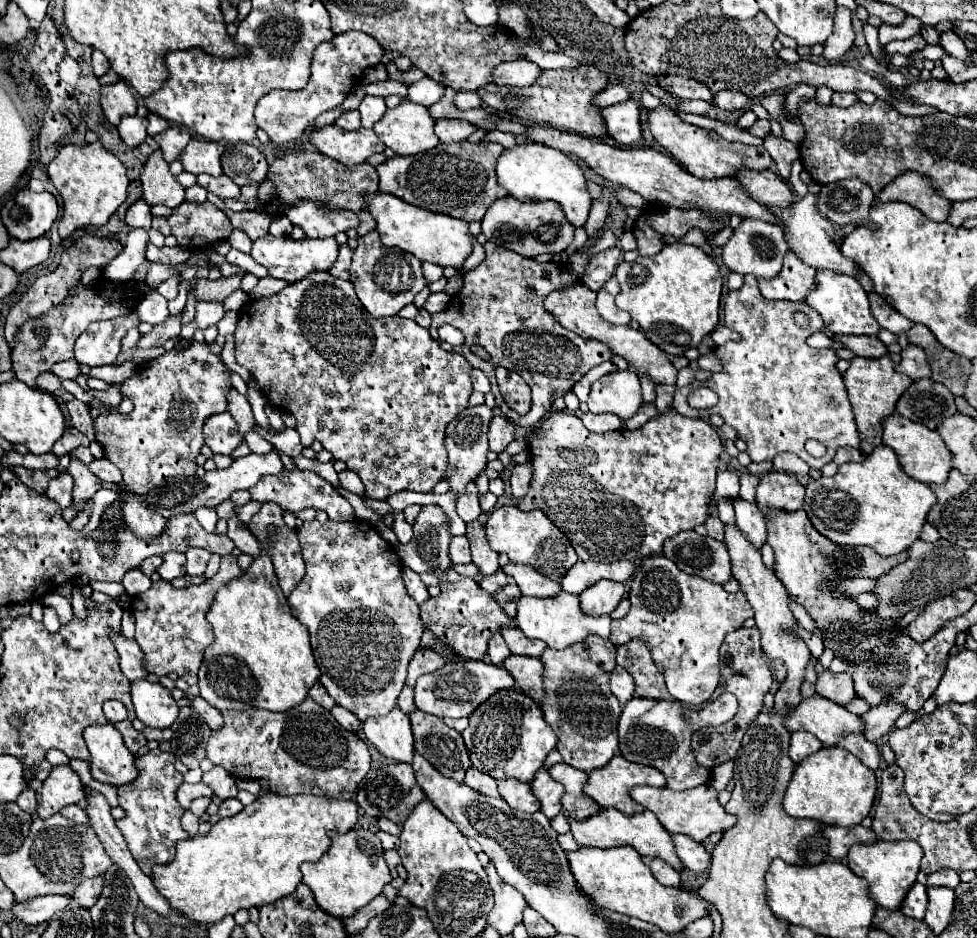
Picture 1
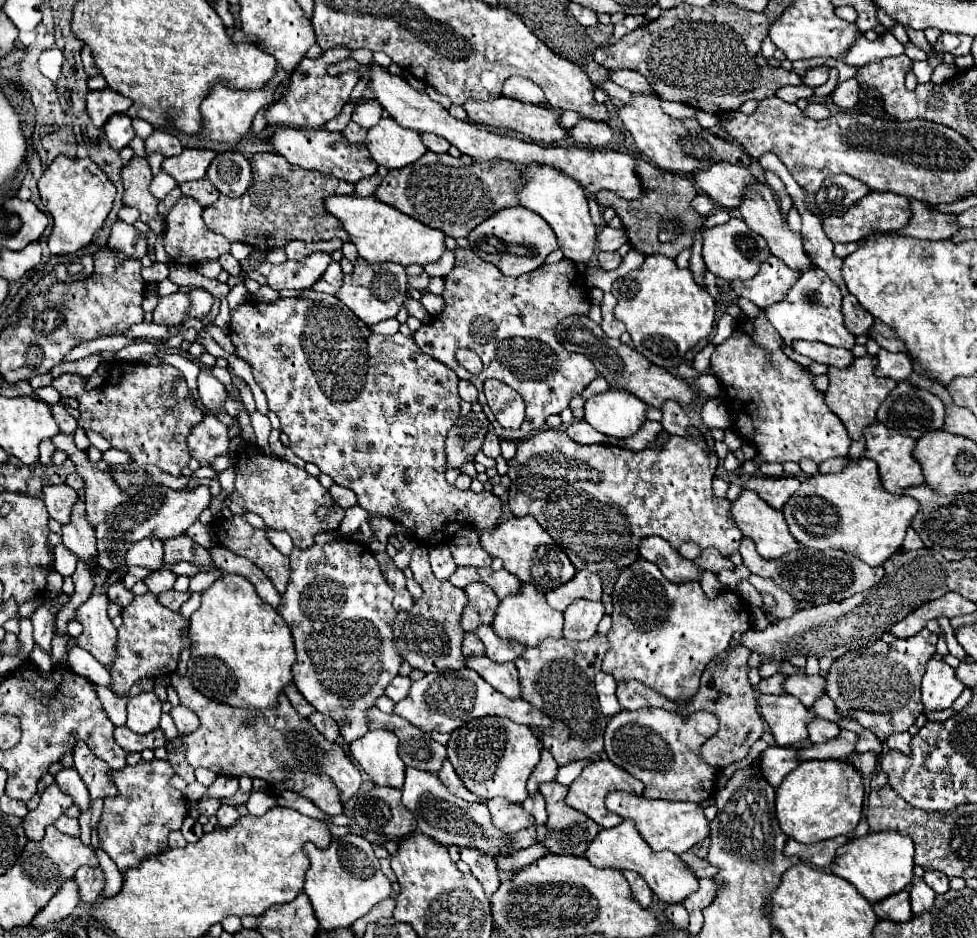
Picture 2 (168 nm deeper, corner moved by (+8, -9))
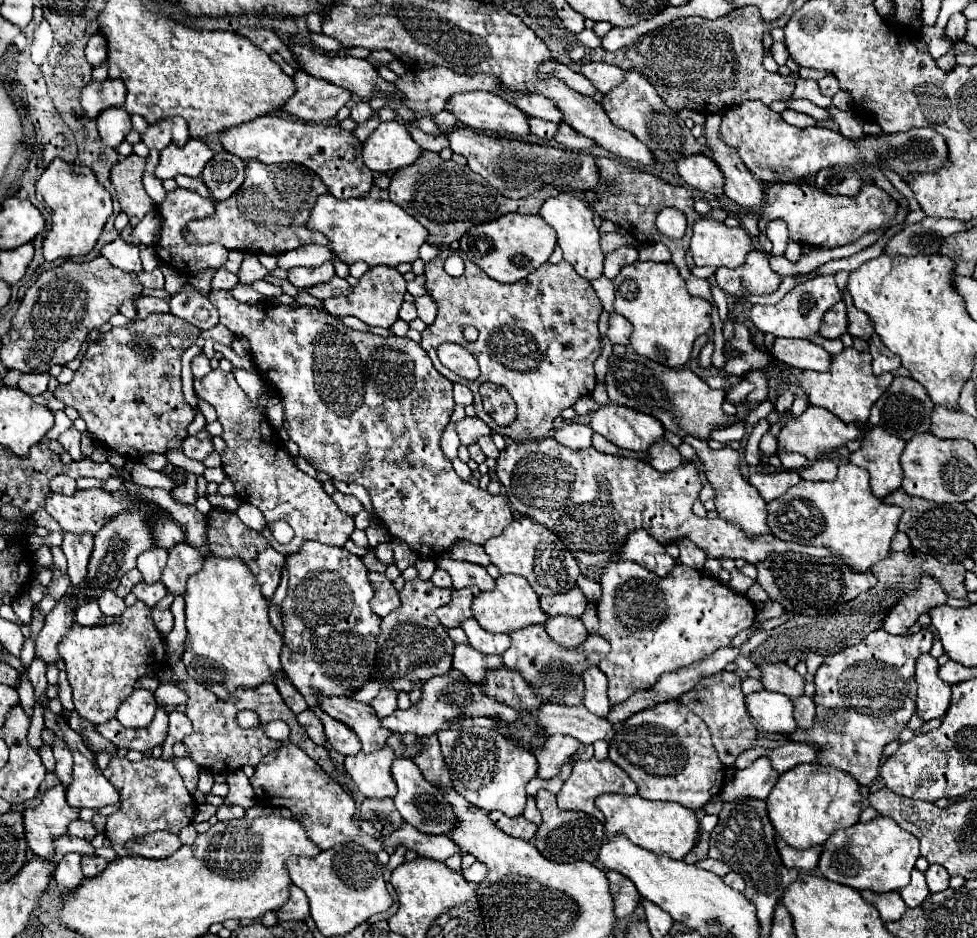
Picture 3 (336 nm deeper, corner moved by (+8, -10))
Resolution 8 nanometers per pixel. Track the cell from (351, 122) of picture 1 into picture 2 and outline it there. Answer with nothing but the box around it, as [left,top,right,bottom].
[343,121,367,143]

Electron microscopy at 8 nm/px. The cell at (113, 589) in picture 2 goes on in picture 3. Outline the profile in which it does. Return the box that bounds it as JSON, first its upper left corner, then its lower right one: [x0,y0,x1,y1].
[99,592,125,616]

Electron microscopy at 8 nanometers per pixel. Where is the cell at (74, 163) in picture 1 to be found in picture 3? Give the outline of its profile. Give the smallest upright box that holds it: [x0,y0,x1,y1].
[37,158,111,262]

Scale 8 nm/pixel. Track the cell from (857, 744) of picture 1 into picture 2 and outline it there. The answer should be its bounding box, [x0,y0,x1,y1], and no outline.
[807,715,841,743]

